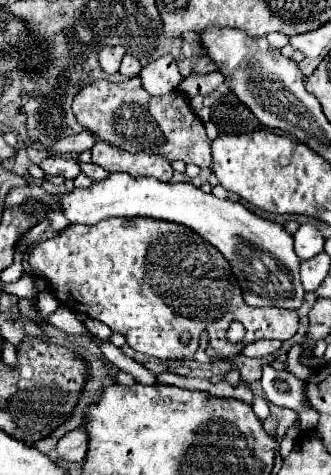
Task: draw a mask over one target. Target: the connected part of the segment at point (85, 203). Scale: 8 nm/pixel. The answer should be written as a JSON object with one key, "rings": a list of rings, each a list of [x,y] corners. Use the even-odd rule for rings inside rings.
{"rings":[[[109,173],[107,179],[93,181],[85,189],[73,189],[69,193],[55,193],[53,199],[57,207],[39,199],[27,199],[23,203],[23,211],[31,217],[45,219],[51,211],[63,211],[71,223],[85,223],[95,225],[99,221],[111,217],[153,217],[165,219],[173,223],[181,223],[209,241],[231,265],[233,275],[243,291],[243,299],[247,305],[263,307],[285,307],[285,309],[299,309],[303,303],[303,285],[299,279],[299,257],[293,251],[293,237],[275,221],[267,221],[251,213],[245,205],[229,199],[217,199],[211,193],[203,193],[193,183],[161,183],[153,177],[131,177],[127,173]],[[245,255],[249,263],[241,263],[239,257]],[[263,263],[267,269],[261,271],[269,279],[259,279],[261,275],[255,271],[255,265]]]}

